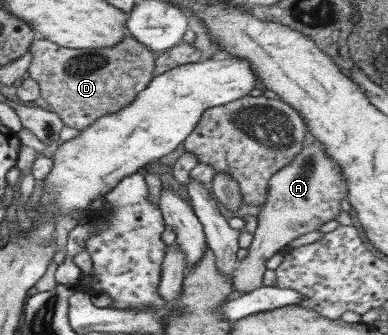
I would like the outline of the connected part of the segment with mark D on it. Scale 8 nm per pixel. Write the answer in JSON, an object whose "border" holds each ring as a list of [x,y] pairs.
{"border":[[[132,35],[124,36],[124,40],[112,48],[64,48],[38,37],[30,42],[29,48],[32,62],[27,71],[38,81],[40,97],[66,127],[79,132],[134,103],[154,77],[156,55]]]}

